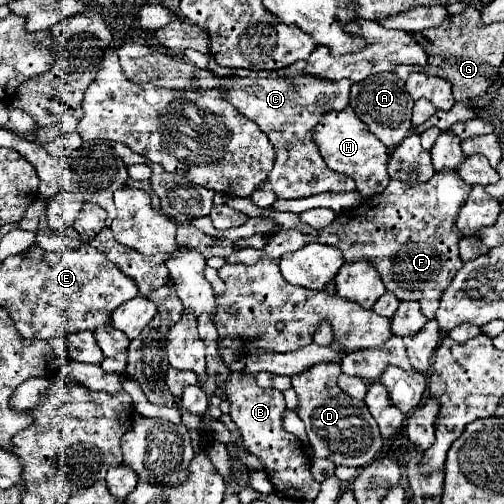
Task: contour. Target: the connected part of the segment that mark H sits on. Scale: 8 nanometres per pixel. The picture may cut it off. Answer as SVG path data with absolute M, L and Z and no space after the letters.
M345 107L343 111L327 113L327 117L323 117L317 123L317 127L313 129L313 139L319 145L319 151L325 159L325 163L329 165L329 169L351 177L357 183L357 191L363 197L377 195L379 191L383 191L387 187L387 183L389 183L389 175L387 175L389 151L387 151L387 147L383 147L383 143L379 143L379 139L375 139L375 135L371 135L367 131L367 127L363 127L361 119L349 107Z

